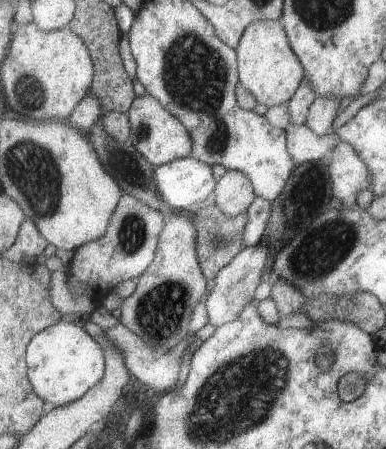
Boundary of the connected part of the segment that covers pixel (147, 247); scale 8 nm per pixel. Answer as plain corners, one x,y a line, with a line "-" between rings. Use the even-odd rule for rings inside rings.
125,194
116,208
107,233
94,242
84,243
84,246
74,251
70,272
66,273
70,290
78,296
96,294
101,299
122,282
138,280
155,261
166,217
162,211
140,202
139,198

